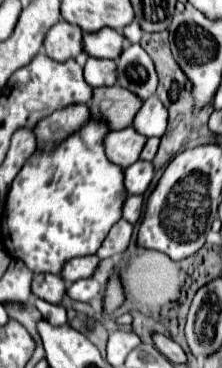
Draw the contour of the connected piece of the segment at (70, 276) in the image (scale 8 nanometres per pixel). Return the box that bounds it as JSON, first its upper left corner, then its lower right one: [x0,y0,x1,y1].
[62,255,100,283]

